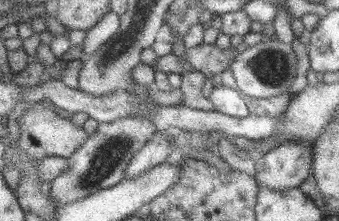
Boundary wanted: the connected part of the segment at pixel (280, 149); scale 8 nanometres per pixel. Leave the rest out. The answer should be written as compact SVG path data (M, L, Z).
M281 142L255 159L256 180L271 189L298 188L311 175L312 153L299 142Z

